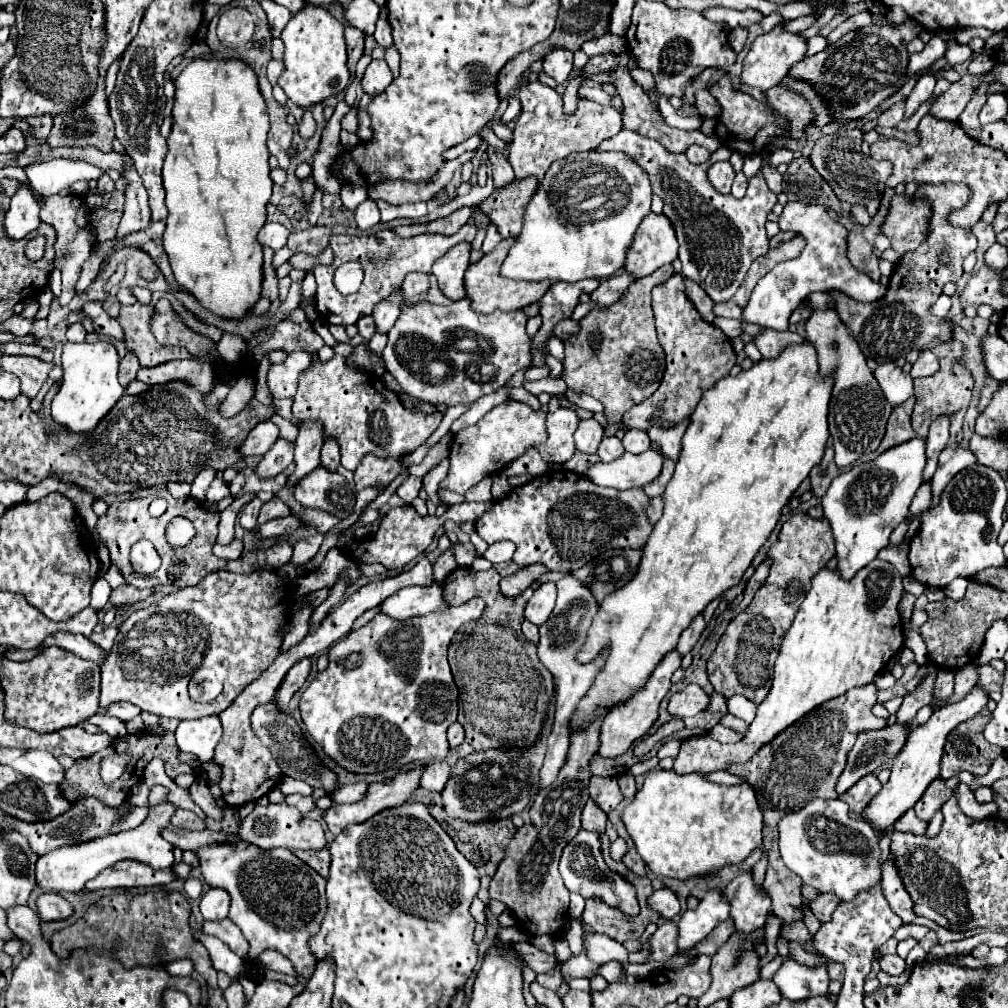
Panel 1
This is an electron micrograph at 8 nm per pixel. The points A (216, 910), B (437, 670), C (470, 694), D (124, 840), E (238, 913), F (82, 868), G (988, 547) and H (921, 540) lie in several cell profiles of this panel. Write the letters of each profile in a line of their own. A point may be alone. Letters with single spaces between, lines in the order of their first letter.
A
B
C
D F
E
G H

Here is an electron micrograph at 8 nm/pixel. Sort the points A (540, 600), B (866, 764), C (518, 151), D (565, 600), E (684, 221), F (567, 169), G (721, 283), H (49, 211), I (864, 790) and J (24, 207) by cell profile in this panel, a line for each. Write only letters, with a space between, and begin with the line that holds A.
A
B
C
D
E G
F
H
I
J

